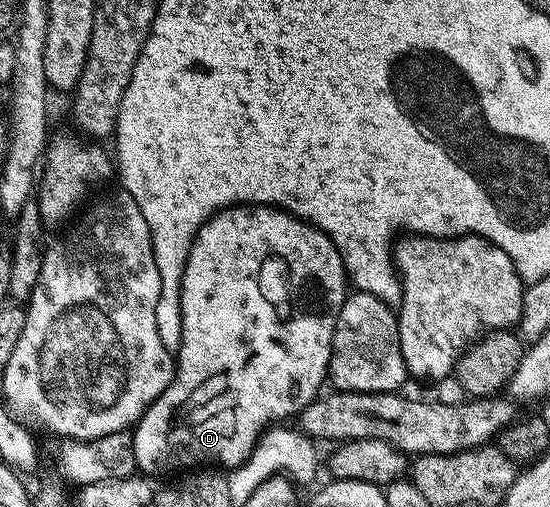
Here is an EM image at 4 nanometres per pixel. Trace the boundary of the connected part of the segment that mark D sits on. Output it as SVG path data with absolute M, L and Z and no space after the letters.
M264 203L226 207L223 211L217 211L196 233L192 241L192 249L188 253L188 261L184 265L180 293L182 340L176 352L174 379L168 385L168 389L164 389L164 393L156 397L154 404L139 417L132 428L135 468L146 477L166 475L169 471L182 473L187 469L201 468L203 465L233 469L240 466L254 452L254 447L258 444L258 438L263 431L271 425L278 425L289 420L286 419L289 415L297 416L311 401L319 398L323 390L322 383L324 387L330 374L332 337L336 329L336 321L340 317L340 309L348 294L346 283L348 287L346 266L340 257L338 246L314 224L305 223L297 215L291 215L289 211L283 211L281 207L268 207Z

